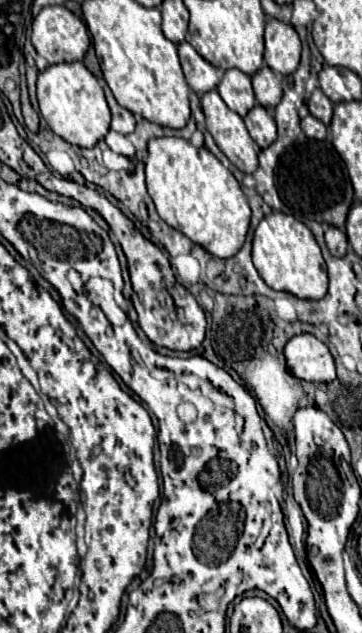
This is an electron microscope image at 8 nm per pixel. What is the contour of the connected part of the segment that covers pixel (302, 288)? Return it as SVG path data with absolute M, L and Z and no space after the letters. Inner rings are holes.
M272 212L260 220L252 238L252 260L262 280L274 290L284 290L308 300L318 300L328 290L326 262L310 228L284 212Z

